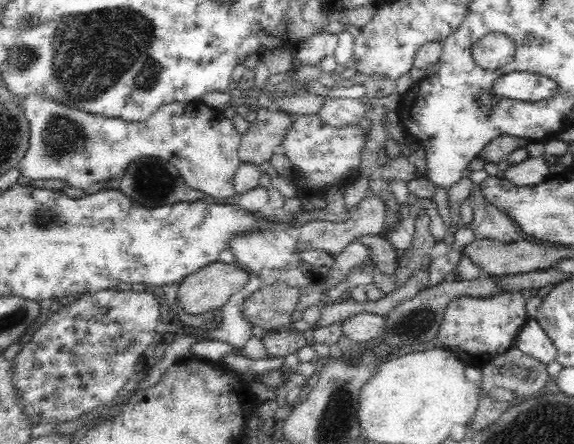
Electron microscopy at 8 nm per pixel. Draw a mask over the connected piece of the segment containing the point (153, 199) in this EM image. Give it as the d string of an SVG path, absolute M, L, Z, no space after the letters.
M141 158L135 160L133 163L126 167L123 177L119 179L111 179L111 181L105 181L102 186L98 188L117 189L126 195L131 201L135 202L141 207L156 208L162 205L171 205L172 203L179 202L194 202L202 200L203 197L207 197L206 193L197 189L191 189L187 186L179 171L171 162L161 158Z

